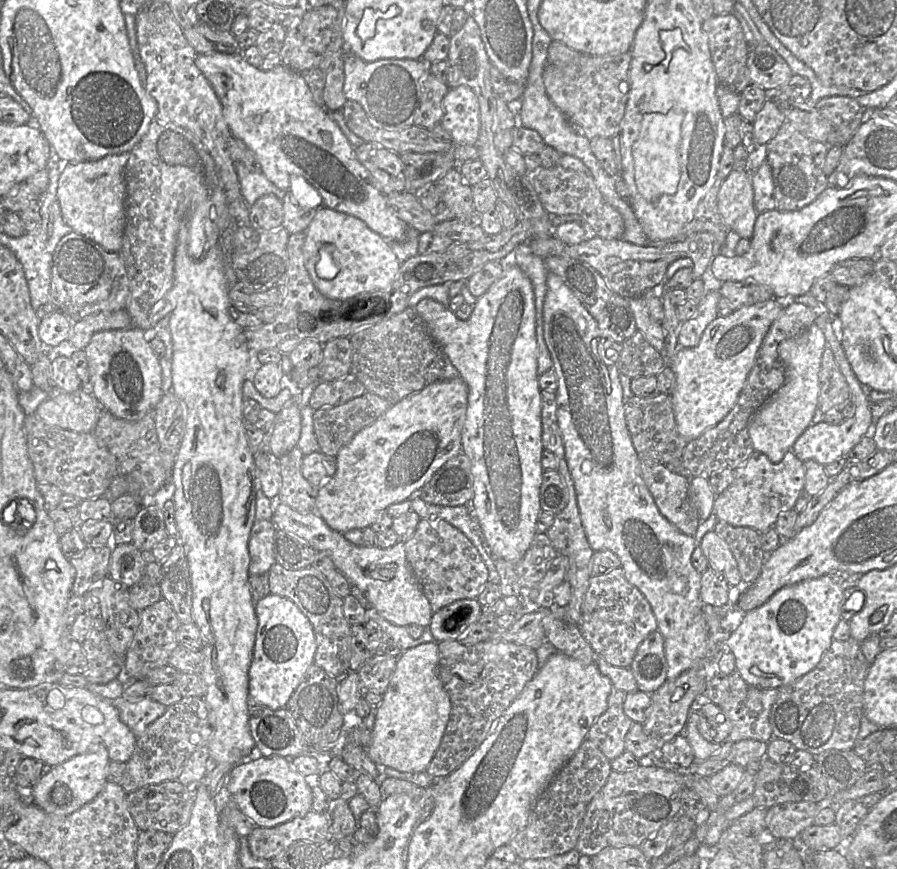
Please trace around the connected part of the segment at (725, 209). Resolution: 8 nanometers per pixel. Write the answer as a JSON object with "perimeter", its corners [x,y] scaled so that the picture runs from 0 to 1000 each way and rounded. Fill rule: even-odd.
{"perimeter":[[[816,196],[800,222],[800,242],[813,265],[837,275],[845,244],[841,237],[837,198]]]}

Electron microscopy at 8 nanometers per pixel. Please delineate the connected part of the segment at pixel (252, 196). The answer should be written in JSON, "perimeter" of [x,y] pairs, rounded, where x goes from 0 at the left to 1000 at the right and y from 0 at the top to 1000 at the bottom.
{"perimeter":[[[270,185],[262,186],[262,192],[268,209],[269,222],[276,238],[280,238],[290,227],[299,223],[305,223],[315,231],[318,220],[309,216],[292,198],[279,198]]]}

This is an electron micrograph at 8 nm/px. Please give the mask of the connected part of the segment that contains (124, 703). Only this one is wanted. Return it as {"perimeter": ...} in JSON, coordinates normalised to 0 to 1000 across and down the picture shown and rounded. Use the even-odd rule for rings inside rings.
{"perimeter":[[[137,801],[125,806],[133,826],[151,846],[157,848],[164,837],[184,820],[186,812],[168,804],[166,801],[156,806],[144,806]]]}

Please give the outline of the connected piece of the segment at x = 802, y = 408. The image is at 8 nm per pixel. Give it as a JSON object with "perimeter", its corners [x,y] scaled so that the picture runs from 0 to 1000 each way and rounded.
{"perimeter":[[[909,372],[867,398],[875,441],[842,474],[834,490],[839,517],[853,522],[862,533],[870,532],[889,504],[905,488],[912,470],[913,427],[921,398],[920,386]]]}

